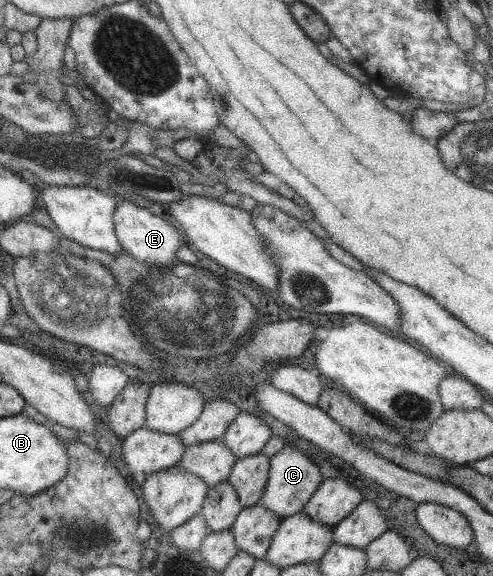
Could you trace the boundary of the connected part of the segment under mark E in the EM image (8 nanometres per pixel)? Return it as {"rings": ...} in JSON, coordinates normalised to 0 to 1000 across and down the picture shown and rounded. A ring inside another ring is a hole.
{"rings":[[[239,347],[229,368],[229,384],[233,384],[233,405],[237,405],[241,424],[249,425],[258,443],[274,446],[280,453],[347,462],[359,434],[375,425],[375,411],[371,413],[363,399],[343,389],[339,380],[306,370],[298,361],[278,358],[274,351]]]}

